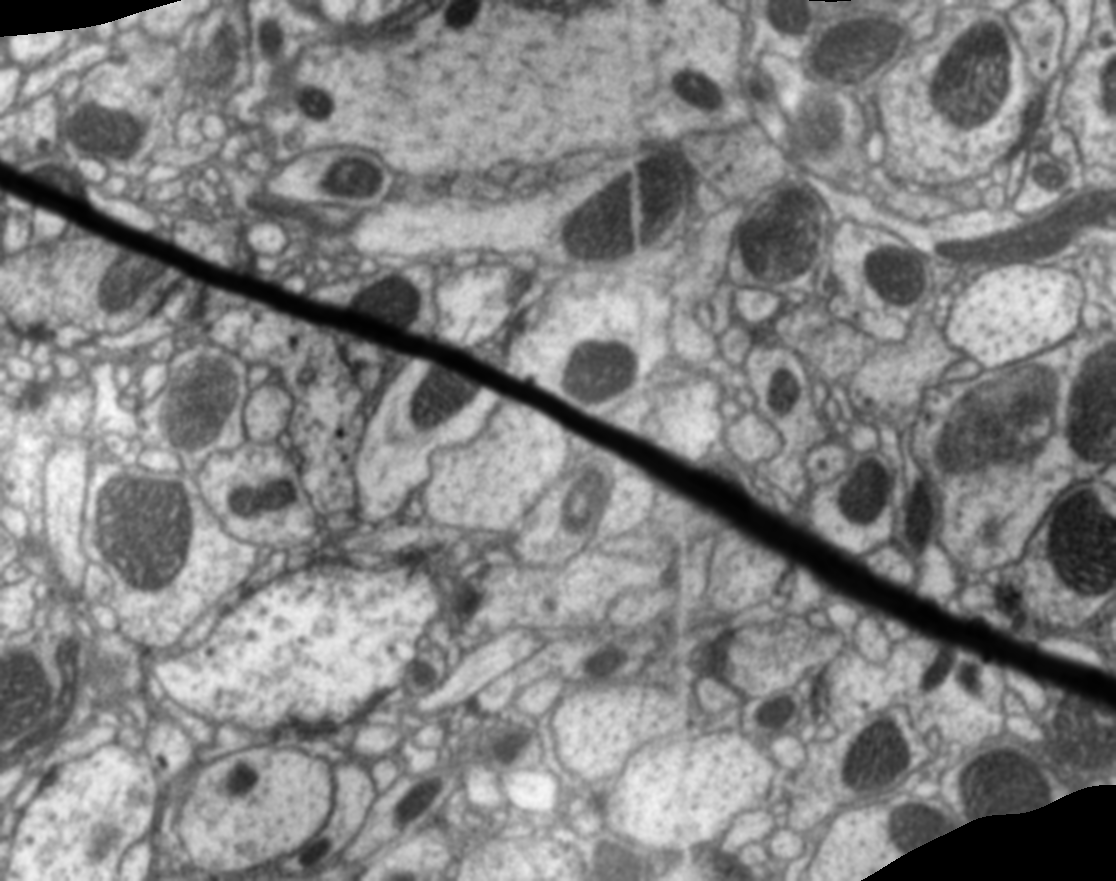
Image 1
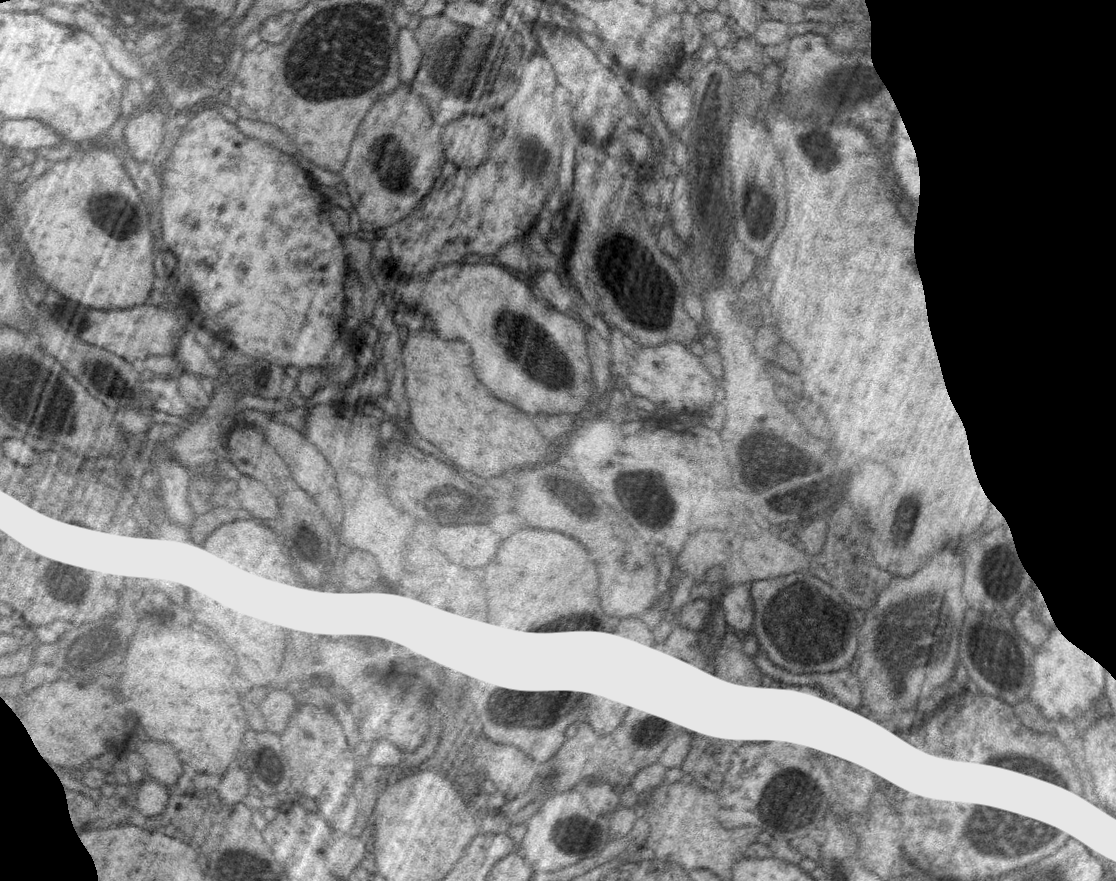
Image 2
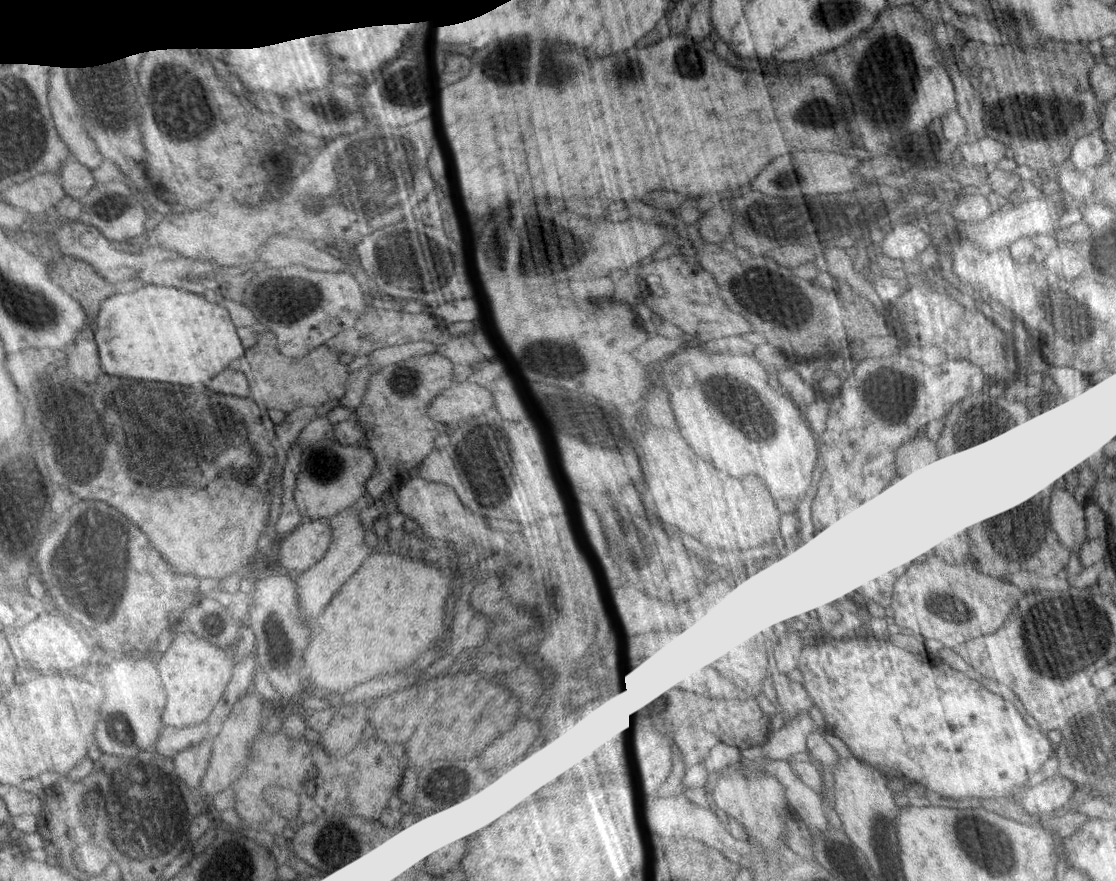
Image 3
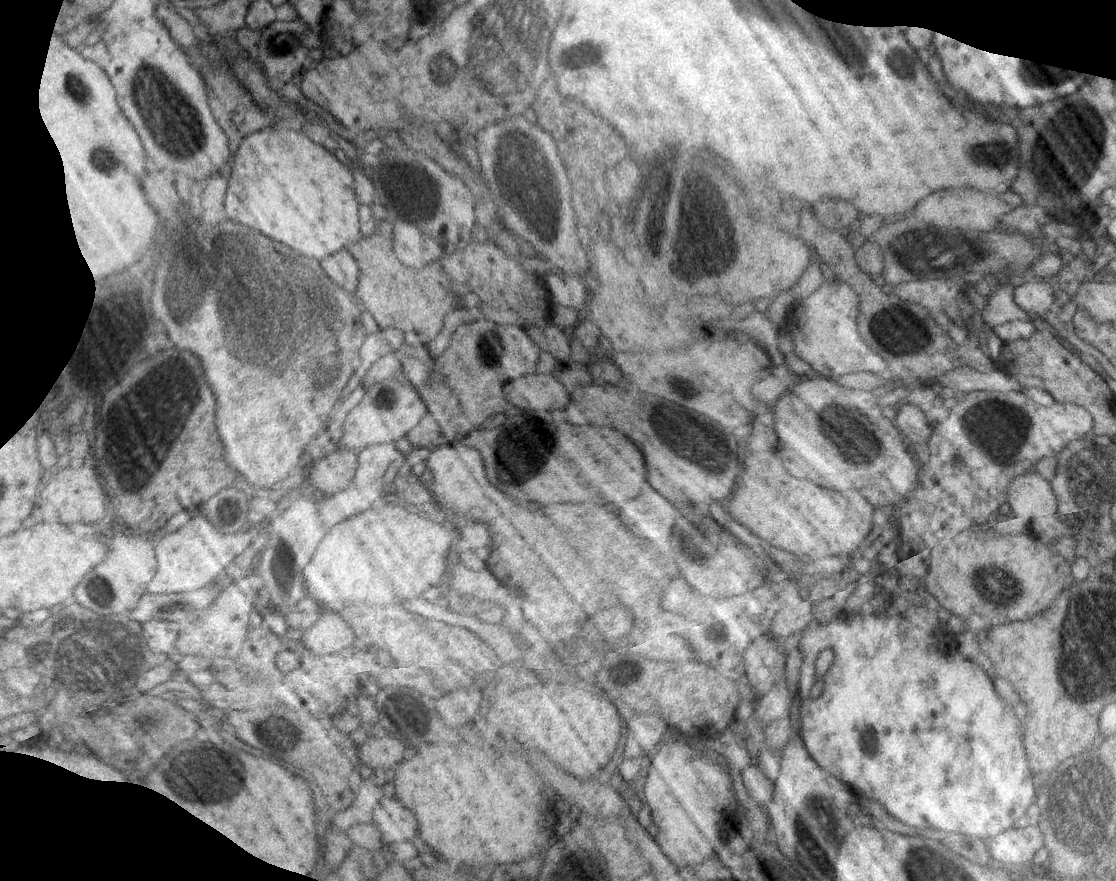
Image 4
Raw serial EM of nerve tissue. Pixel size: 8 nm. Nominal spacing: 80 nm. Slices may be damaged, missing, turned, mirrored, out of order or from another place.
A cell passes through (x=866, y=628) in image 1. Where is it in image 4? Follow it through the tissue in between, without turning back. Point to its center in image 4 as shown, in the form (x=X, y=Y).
(x=329, y=634)

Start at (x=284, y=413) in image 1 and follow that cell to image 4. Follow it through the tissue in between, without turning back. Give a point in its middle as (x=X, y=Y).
(x=1033, y=503)

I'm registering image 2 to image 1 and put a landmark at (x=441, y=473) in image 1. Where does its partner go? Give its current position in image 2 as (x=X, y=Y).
(x=453, y=357)

